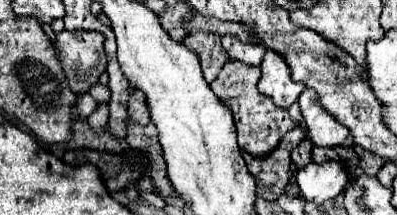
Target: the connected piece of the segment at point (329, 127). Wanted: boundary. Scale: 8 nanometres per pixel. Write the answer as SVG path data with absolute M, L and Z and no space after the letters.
M305 88L297 102L303 112L309 140L315 146L323 146L323 148L341 146L347 140L349 130L343 124L339 124L337 120L333 120L333 116L321 106L317 92L313 92L311 88Z

